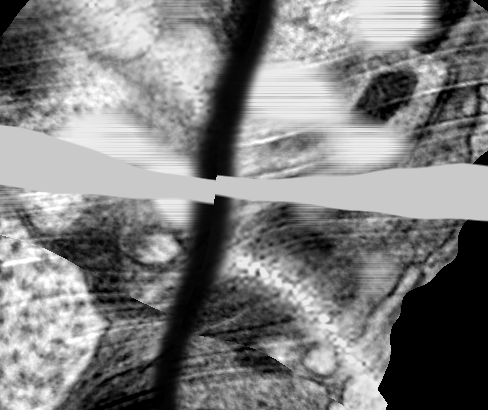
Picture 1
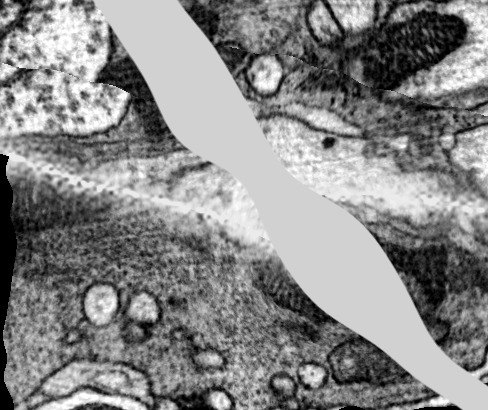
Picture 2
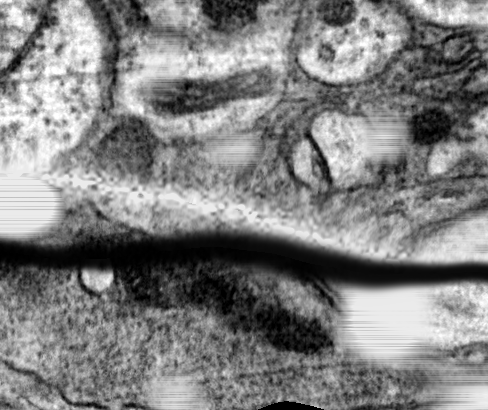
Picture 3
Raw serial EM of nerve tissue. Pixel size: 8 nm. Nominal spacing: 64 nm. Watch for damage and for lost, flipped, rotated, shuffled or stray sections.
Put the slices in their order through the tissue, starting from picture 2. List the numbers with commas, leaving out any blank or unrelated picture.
2, 1, 3

